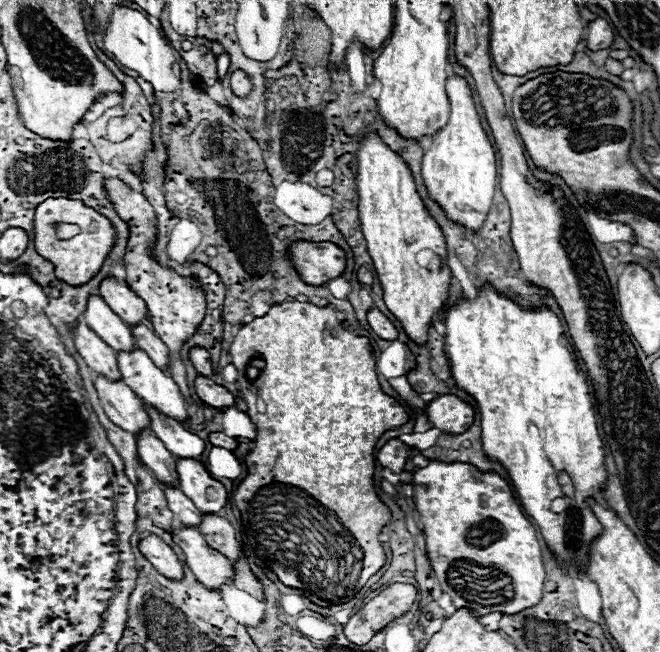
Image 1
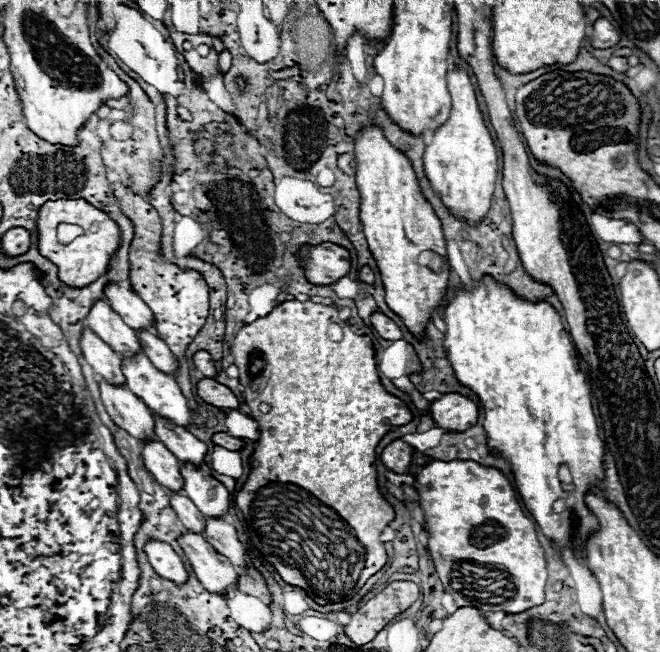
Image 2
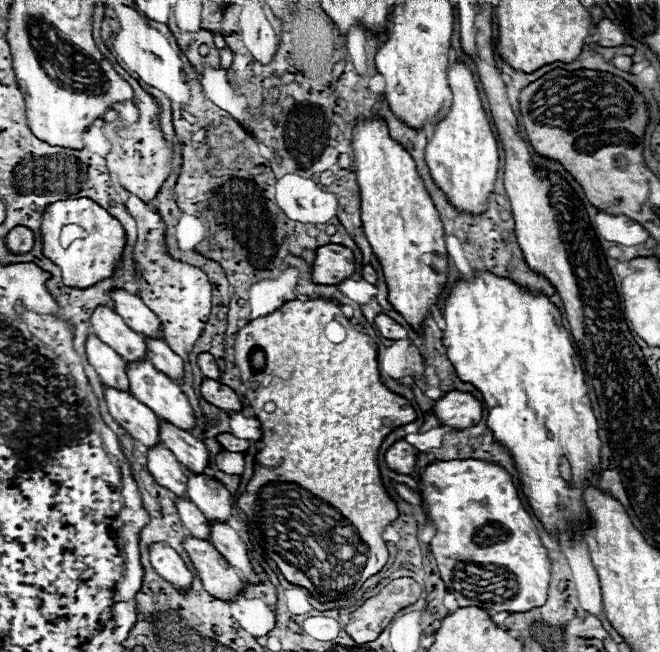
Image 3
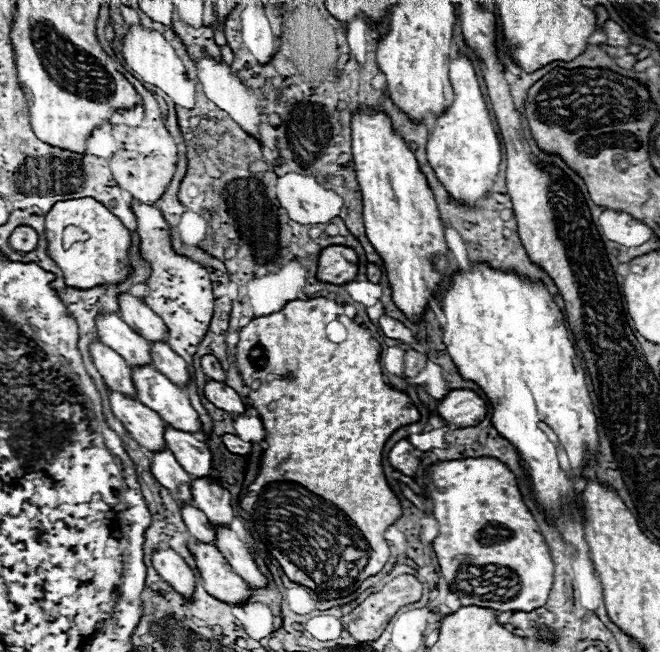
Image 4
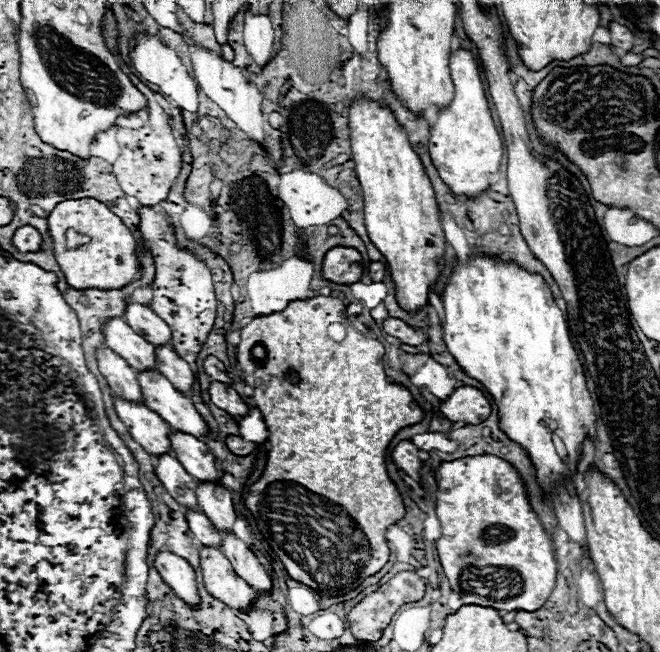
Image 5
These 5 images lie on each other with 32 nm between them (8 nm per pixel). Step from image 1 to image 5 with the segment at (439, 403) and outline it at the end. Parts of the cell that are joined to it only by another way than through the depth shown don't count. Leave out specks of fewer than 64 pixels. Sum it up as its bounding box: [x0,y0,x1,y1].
[440,386,492,424]

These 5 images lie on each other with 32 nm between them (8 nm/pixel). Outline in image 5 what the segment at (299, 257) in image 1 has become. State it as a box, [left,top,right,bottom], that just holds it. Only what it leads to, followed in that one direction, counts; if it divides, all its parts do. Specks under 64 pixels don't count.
[322,246,364,284]

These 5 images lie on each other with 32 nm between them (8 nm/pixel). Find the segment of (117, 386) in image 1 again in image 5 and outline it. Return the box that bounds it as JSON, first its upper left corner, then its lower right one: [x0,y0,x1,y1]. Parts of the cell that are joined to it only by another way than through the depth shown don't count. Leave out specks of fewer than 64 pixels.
[114,400,174,456]

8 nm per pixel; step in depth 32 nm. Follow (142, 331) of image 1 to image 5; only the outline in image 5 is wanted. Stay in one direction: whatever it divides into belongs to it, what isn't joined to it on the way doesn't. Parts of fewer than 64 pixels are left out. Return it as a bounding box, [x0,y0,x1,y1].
[156,346,196,394]

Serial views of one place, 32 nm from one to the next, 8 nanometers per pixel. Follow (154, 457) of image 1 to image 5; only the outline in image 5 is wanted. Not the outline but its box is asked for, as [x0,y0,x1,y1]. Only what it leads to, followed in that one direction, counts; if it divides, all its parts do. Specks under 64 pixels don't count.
[156,454,200,512]

